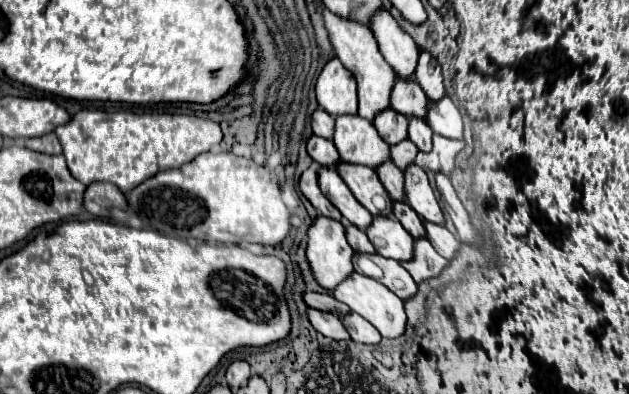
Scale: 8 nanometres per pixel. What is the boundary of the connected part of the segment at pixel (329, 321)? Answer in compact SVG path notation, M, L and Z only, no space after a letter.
M308 309L308 317L310 317L310 323L314 325L314 329L318 333L322 333L330 339L336 339L336 341L348 341L350 339L350 333L346 331L346 327L338 315Z

